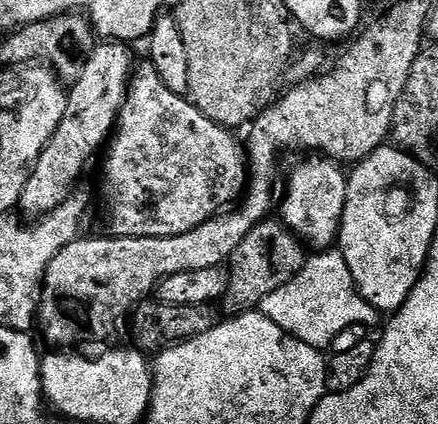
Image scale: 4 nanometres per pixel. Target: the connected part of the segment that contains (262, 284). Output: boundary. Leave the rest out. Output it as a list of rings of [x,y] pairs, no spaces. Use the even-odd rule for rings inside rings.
[[[267,220],[258,223],[256,228],[252,228],[252,232],[248,232],[248,236],[244,236],[244,240],[240,240],[240,248],[236,248],[236,252],[228,260],[230,283],[220,299],[223,315],[233,316],[258,310],[266,296],[288,284],[301,272],[307,257],[307,247],[281,221]]]

